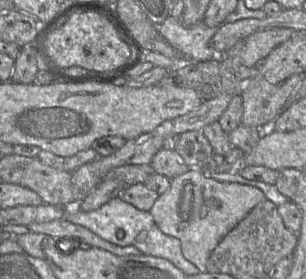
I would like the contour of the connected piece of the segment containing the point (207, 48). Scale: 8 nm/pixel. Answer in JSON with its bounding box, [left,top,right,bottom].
[156,16,219,62]

